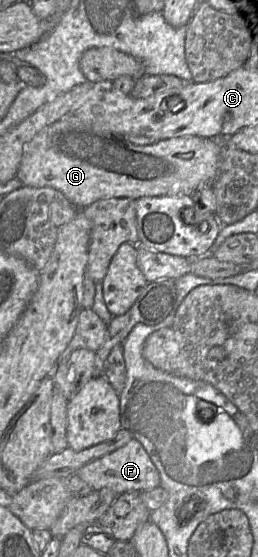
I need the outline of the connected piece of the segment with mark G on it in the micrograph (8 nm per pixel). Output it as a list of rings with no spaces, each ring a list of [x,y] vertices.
[[[66,115],[45,127],[25,145],[16,173],[22,186],[52,187],[60,191],[78,209],[109,198],[191,195],[200,184],[213,184],[220,162],[221,145],[209,137],[186,135],[160,140],[151,145],[135,145],[125,136],[112,132],[98,123],[82,121]]]

